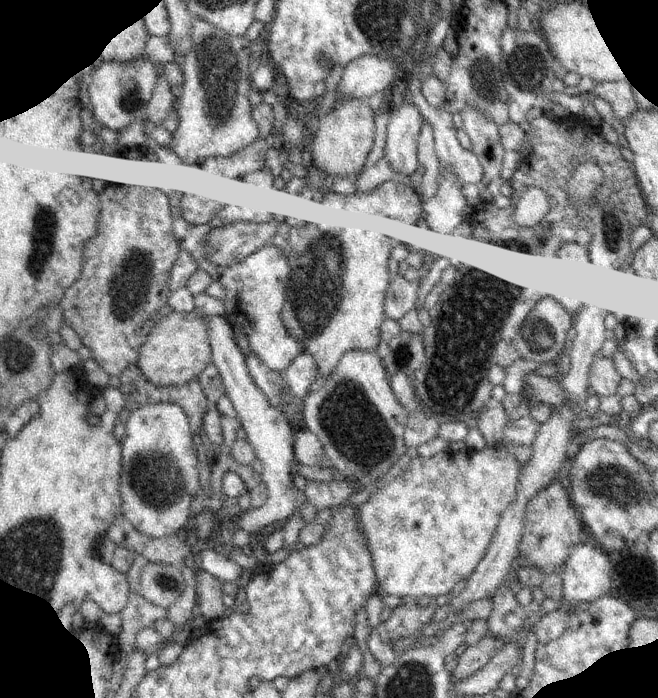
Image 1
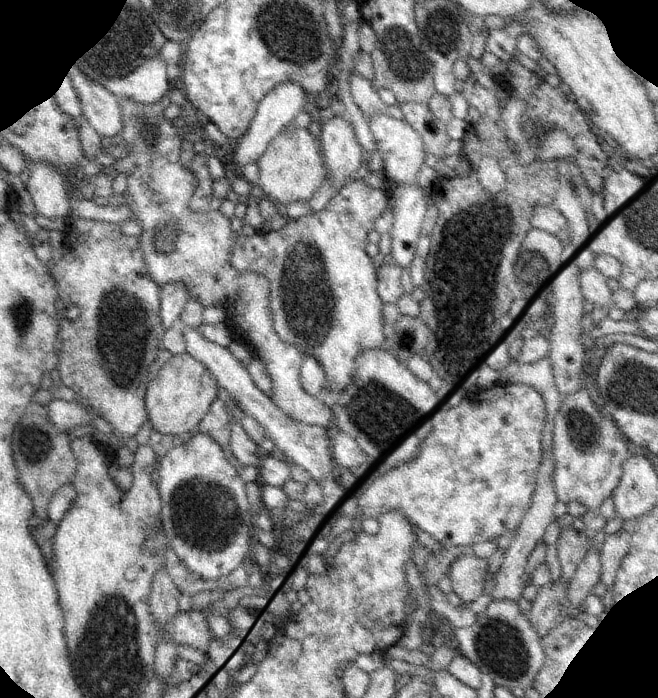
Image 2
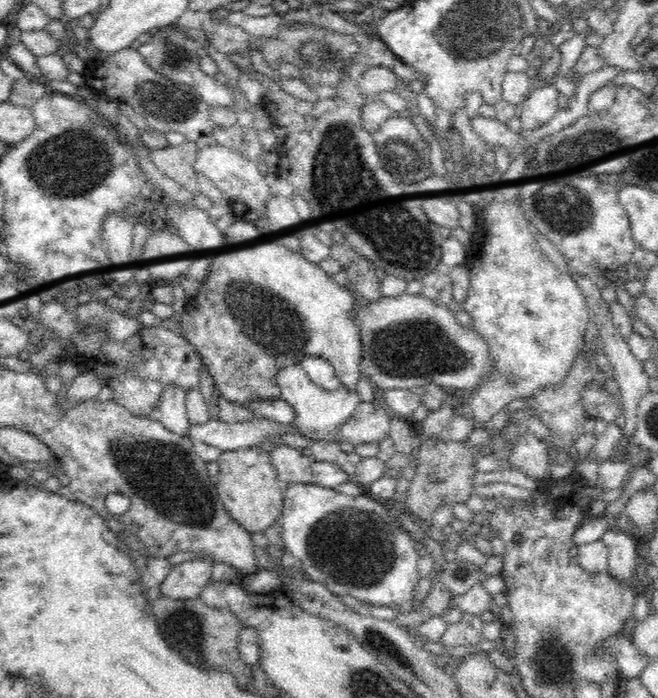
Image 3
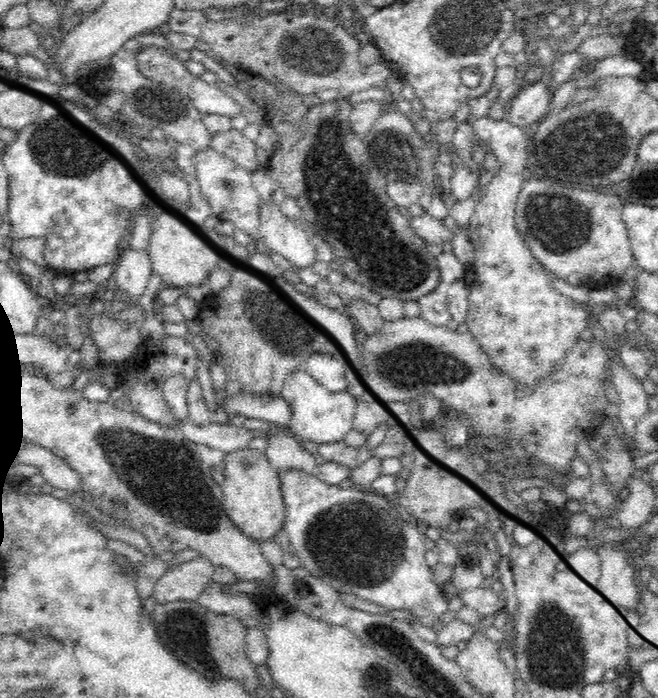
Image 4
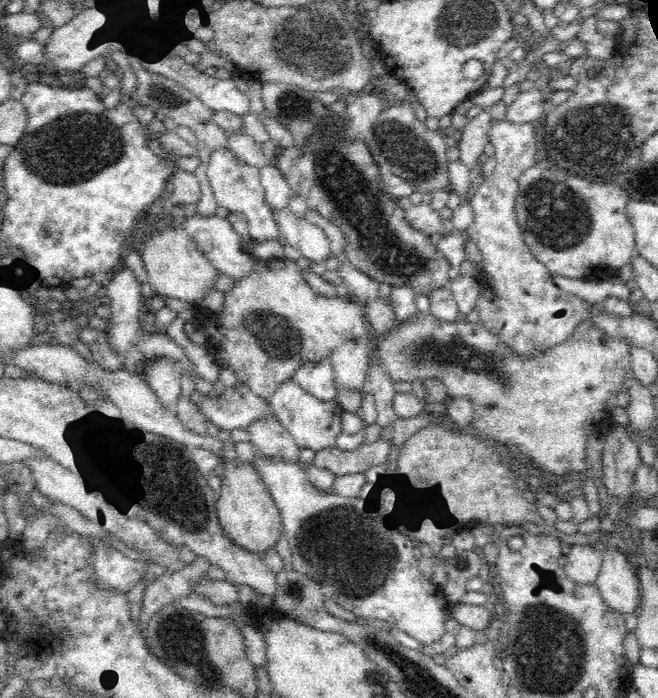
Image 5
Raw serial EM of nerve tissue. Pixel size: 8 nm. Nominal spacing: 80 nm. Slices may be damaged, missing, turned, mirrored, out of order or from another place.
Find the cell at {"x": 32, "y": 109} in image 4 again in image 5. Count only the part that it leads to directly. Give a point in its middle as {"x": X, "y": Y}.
{"x": 7, "y": 124}

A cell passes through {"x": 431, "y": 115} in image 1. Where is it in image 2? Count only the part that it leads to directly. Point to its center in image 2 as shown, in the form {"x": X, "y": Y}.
{"x": 402, "y": 149}

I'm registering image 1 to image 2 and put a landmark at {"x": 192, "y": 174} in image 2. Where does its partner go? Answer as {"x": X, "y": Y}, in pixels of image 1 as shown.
{"x": 248, "y": 124}

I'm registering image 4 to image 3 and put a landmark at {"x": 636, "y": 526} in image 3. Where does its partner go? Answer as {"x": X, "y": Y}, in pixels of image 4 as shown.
{"x": 633, "y": 535}

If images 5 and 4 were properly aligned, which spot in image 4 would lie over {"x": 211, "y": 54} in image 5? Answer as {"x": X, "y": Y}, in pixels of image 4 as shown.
{"x": 205, "y": 61}

